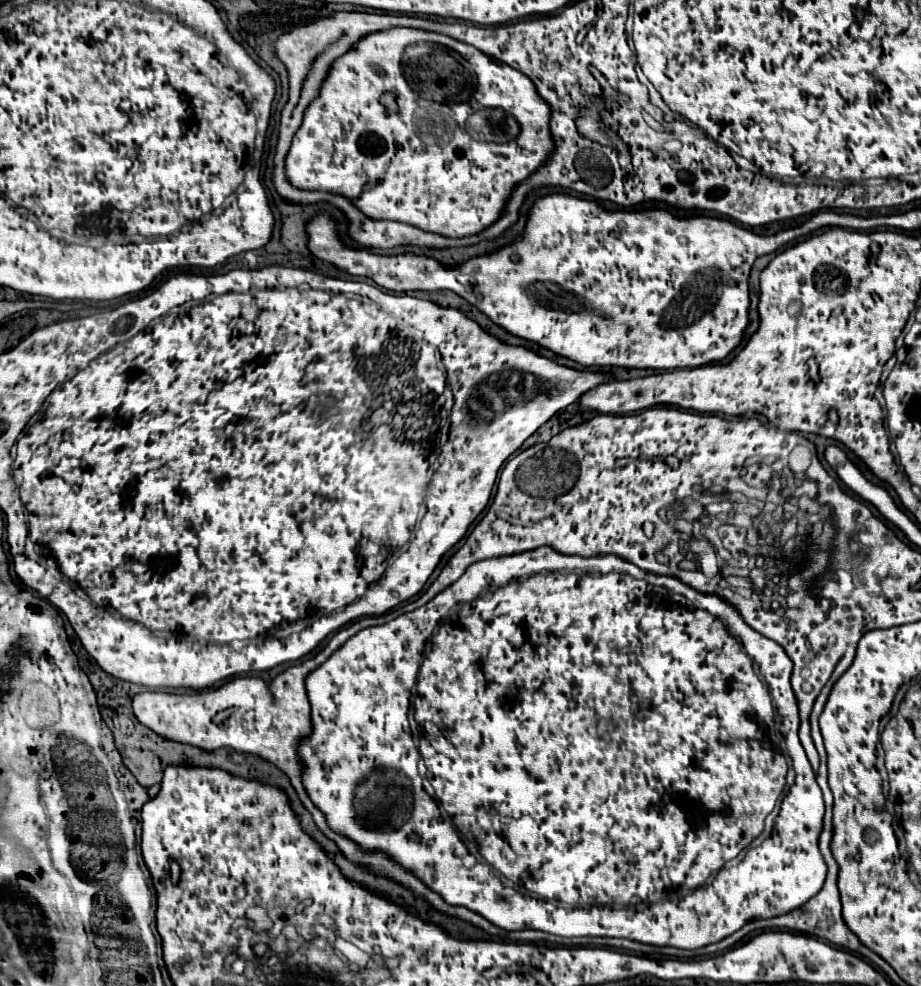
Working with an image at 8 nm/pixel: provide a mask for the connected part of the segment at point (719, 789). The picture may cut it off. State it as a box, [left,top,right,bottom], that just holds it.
[300,547,826,949]

